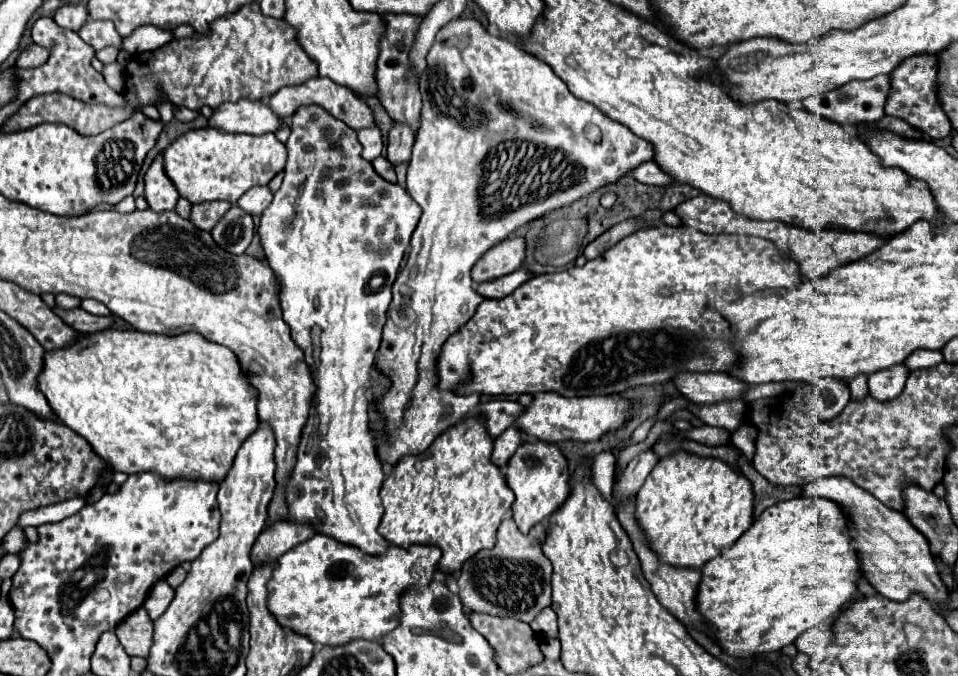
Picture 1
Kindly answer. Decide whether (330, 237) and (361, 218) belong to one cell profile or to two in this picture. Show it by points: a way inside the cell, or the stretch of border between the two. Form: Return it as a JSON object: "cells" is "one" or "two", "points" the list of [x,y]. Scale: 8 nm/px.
{"cells":"one","points":[[345,229]]}

